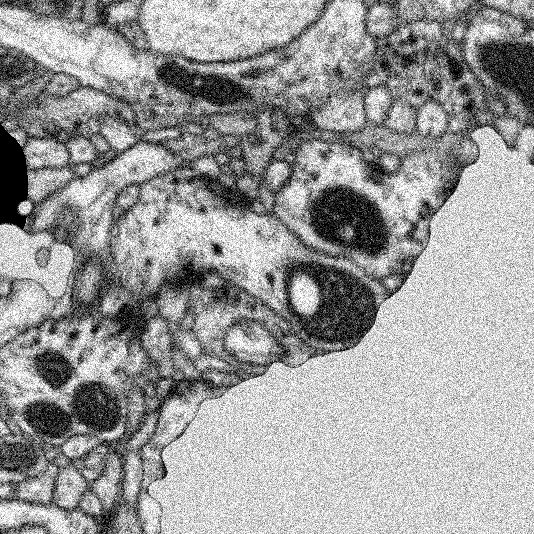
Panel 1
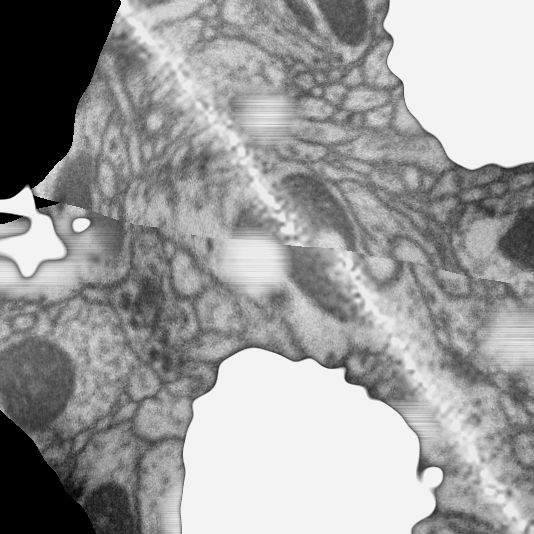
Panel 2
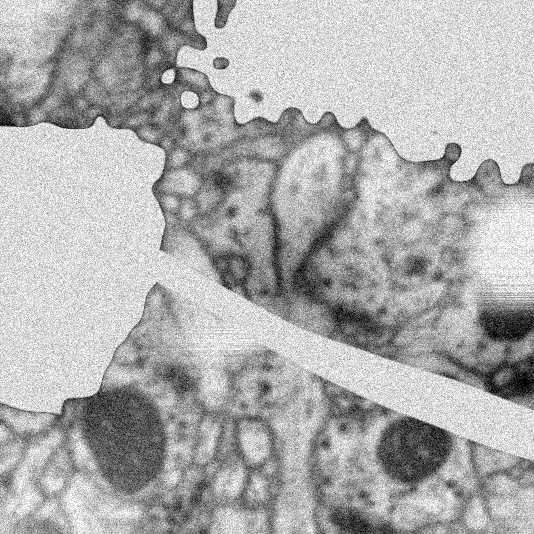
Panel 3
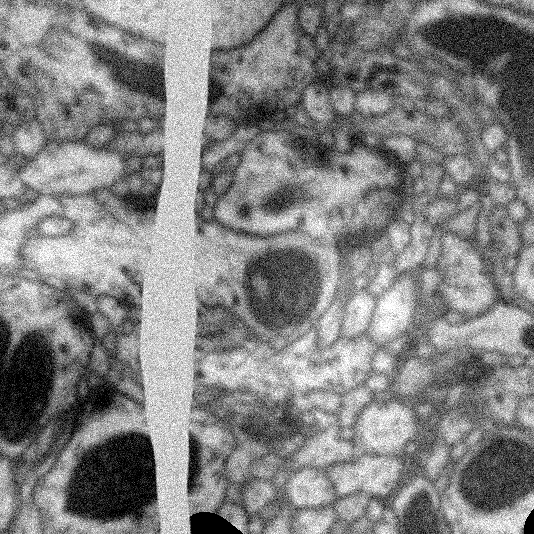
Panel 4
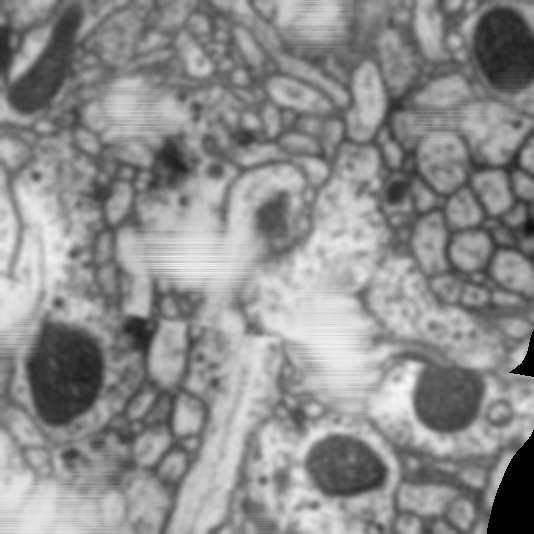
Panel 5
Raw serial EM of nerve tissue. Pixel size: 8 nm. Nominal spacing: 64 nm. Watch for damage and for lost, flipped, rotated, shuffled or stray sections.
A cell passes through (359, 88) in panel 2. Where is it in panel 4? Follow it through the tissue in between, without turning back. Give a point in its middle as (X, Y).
(360, 399)

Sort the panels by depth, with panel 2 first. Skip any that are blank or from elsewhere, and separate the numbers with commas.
2, 1, 4, 5, 3

